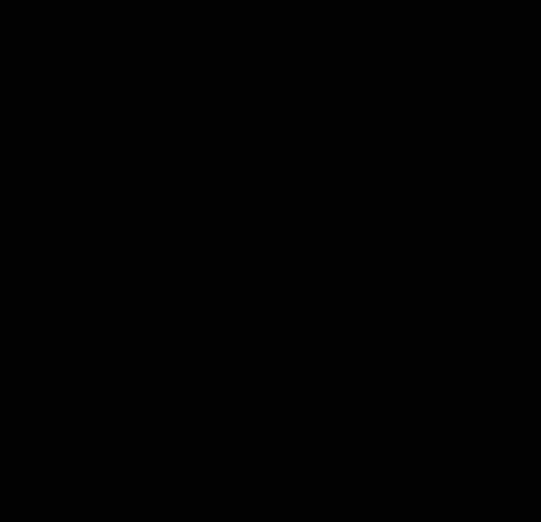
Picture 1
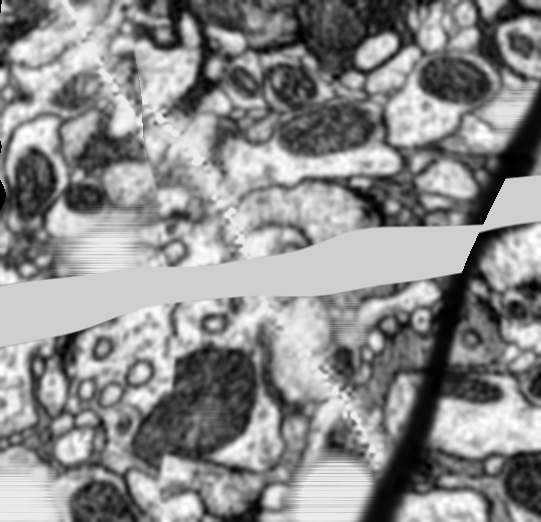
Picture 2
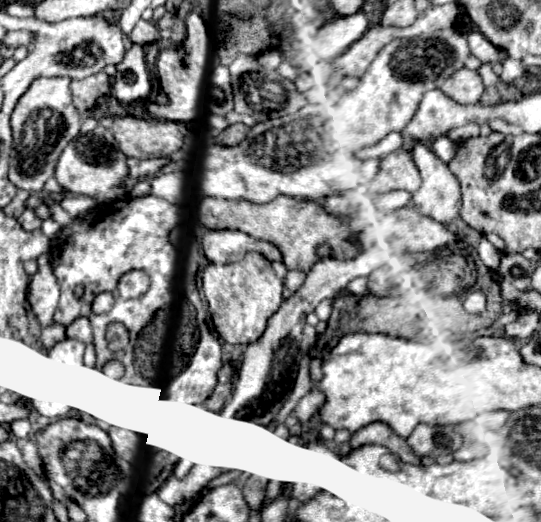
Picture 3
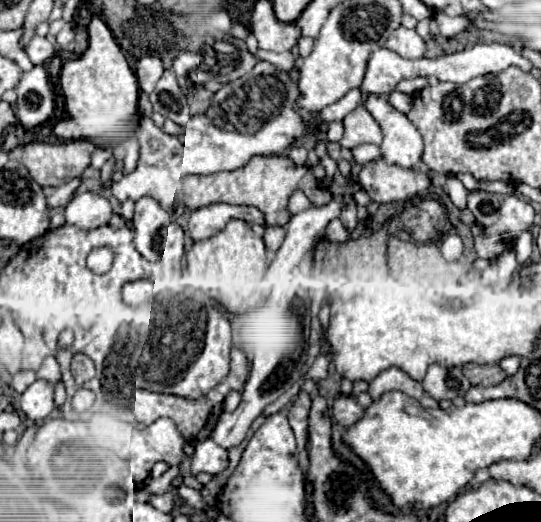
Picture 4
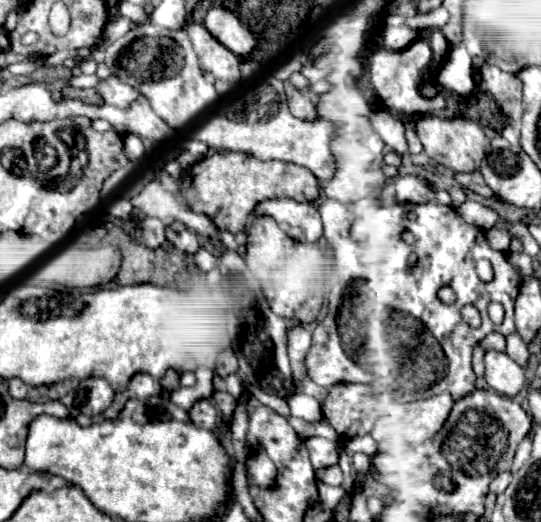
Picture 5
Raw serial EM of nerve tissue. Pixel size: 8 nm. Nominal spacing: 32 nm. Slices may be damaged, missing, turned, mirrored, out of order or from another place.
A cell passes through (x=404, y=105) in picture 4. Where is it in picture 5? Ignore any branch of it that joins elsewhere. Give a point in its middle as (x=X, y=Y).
(x=132, y=145)

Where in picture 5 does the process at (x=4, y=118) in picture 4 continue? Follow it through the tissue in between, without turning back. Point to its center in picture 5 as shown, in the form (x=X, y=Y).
(x=506, y=89)

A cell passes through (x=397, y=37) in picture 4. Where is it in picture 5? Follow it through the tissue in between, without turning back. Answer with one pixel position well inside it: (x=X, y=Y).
(x=112, y=91)

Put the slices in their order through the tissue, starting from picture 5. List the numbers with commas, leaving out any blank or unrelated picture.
5, 2, 3, 4

